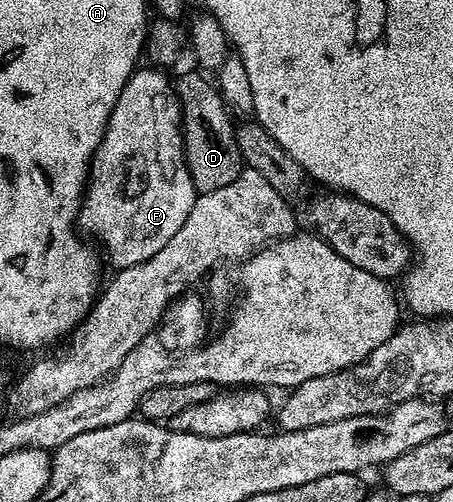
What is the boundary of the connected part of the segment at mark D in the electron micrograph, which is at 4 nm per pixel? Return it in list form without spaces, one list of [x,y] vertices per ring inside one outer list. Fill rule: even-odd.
[[[192,70],[175,79],[177,100],[181,102],[181,130],[185,132],[185,160],[197,192],[215,193],[215,189],[231,185],[243,170],[237,128],[218,88],[209,84],[200,70]]]

